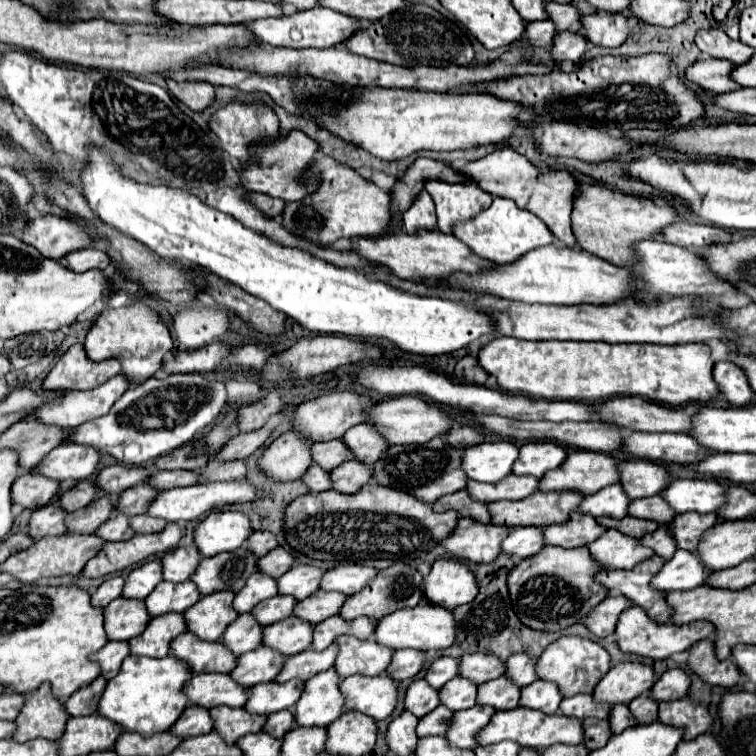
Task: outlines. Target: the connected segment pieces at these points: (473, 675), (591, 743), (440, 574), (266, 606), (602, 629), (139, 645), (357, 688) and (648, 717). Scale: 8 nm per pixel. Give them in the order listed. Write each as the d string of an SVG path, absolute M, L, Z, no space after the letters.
M463 654L459 660L459 676L483 684L497 676L505 674L505 662L497 660L497 656L485 656L485 654Z
M585 718L581 722L583 722L583 744L585 744L585 748L587 750L597 750L597 748L605 746L605 742L611 736L607 720Z
M439 558L431 572L423 578L421 590L431 604L453 610L477 596L477 582L463 562Z
M275 596L271 600L261 602L251 614L255 616L255 620L259 620L261 626L269 626L271 622L277 622L281 618L291 616L295 604L297 602L291 596Z
M607 596L603 602L597 604L597 608L593 608L583 624L587 626L587 630L599 638L613 634L613 628L617 624L617 616L627 608L629 604L625 604L625 600L621 600L621 596Z
M169 612L165 616L155 616L149 620L145 630L129 640L131 656L153 656L163 658L169 654L169 644L175 636L183 634L187 630L187 624L183 620L183 614Z
M379 674L379 676L349 676L341 682L339 686L341 694L345 696L345 708L347 710L355 710L355 712L361 712L373 720L385 720L393 708L395 708L395 702L397 702L397 684L391 676L387 674Z
M645 694L645 696L639 696L637 700L633 700L629 704L629 710L631 710L633 718L637 720L637 724L653 724L653 722L657 722L657 706L659 704Z

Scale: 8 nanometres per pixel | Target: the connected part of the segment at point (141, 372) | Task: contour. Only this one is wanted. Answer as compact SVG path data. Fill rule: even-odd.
M141 302L123 308L107 308L105 312L101 312L97 322L93 322L91 330L87 332L85 340L85 352L91 360L101 362L105 358L119 358L123 374L129 376L133 386L143 384L147 378L151 378L161 368L165 356L171 350L173 340L167 324L159 316L159 312L151 310Z

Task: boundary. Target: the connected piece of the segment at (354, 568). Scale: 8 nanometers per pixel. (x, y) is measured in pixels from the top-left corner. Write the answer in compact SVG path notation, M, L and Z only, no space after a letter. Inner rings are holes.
M341 564L341 566L335 566L323 574L319 588L325 592L335 590L345 596L351 596L351 594L359 592L375 574L377 574L377 570L367 568L367 566Z

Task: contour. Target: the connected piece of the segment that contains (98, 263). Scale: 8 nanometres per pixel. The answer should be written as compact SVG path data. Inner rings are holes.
M89 246L85 250L77 250L73 254L67 254L67 260L69 260L69 268L75 270L75 272L107 270L113 264L113 260L109 260L109 254L95 248L95 246Z

